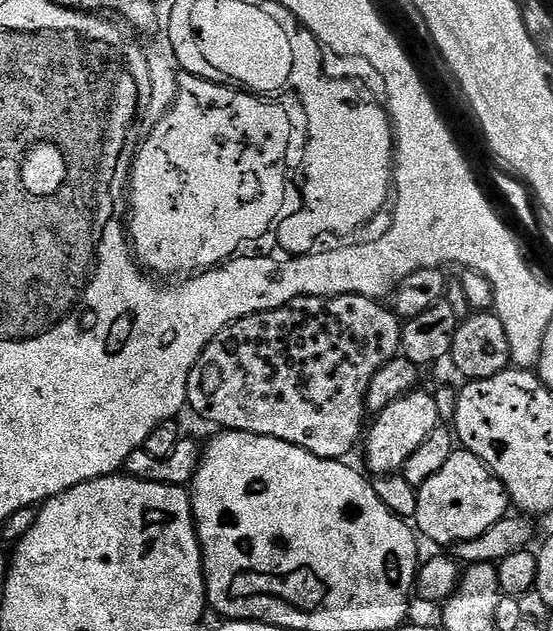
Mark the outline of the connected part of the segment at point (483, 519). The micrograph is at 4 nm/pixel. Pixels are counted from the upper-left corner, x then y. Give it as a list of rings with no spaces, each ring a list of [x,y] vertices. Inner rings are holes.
[[[462,448],[455,449],[449,460],[445,460],[441,472],[437,472],[437,476],[429,476],[429,480],[425,480],[425,484],[418,487],[418,491],[414,525],[424,539],[427,537],[439,546],[451,548],[456,542],[473,540],[489,532],[493,524],[509,514],[509,499],[501,480],[495,478],[480,458]]]

